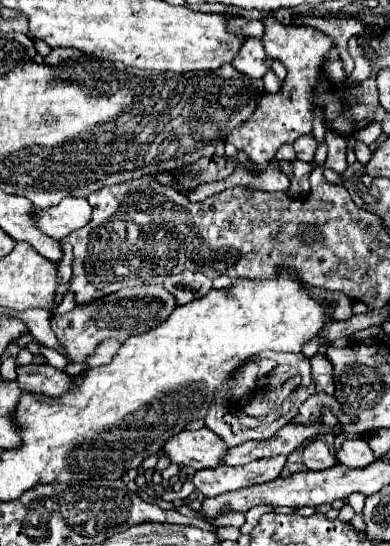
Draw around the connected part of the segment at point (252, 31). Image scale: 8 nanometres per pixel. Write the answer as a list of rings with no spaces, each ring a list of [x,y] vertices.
[[[250,21],[246,25],[234,25],[234,23],[230,23],[230,31],[232,33],[244,33],[248,37],[258,37],[260,39],[264,35],[264,25],[262,25],[262,21]]]

